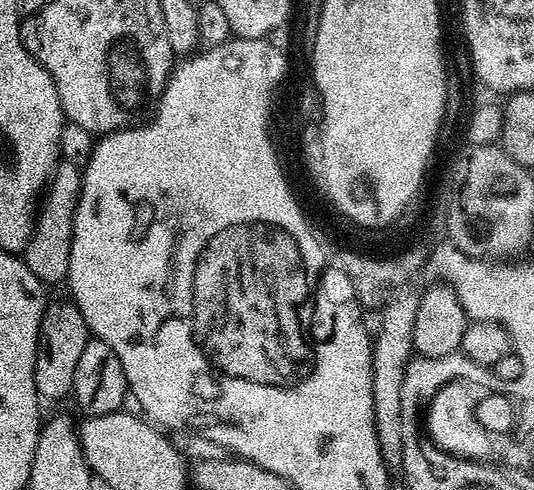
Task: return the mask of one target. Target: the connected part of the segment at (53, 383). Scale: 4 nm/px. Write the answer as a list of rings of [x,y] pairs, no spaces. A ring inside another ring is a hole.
[[[71,299],[56,300],[53,304],[51,301],[45,307],[34,362],[34,386],[41,398],[45,401],[60,400],[63,396],[73,395],[72,387],[74,374],[78,370],[78,358],[82,358],[82,350],[86,350],[89,339],[86,318],[82,318],[78,306]]]

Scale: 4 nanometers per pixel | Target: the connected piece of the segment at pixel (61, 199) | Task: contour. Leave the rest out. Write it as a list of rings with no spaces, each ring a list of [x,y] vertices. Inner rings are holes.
[[[60,160],[52,170],[46,191],[38,205],[36,225],[32,227],[32,237],[24,247],[22,259],[30,274],[34,274],[34,278],[38,278],[45,286],[63,285],[67,281],[70,270],[70,246],[74,234],[74,214],[83,181],[84,173],[81,168],[74,166],[74,162]]]

